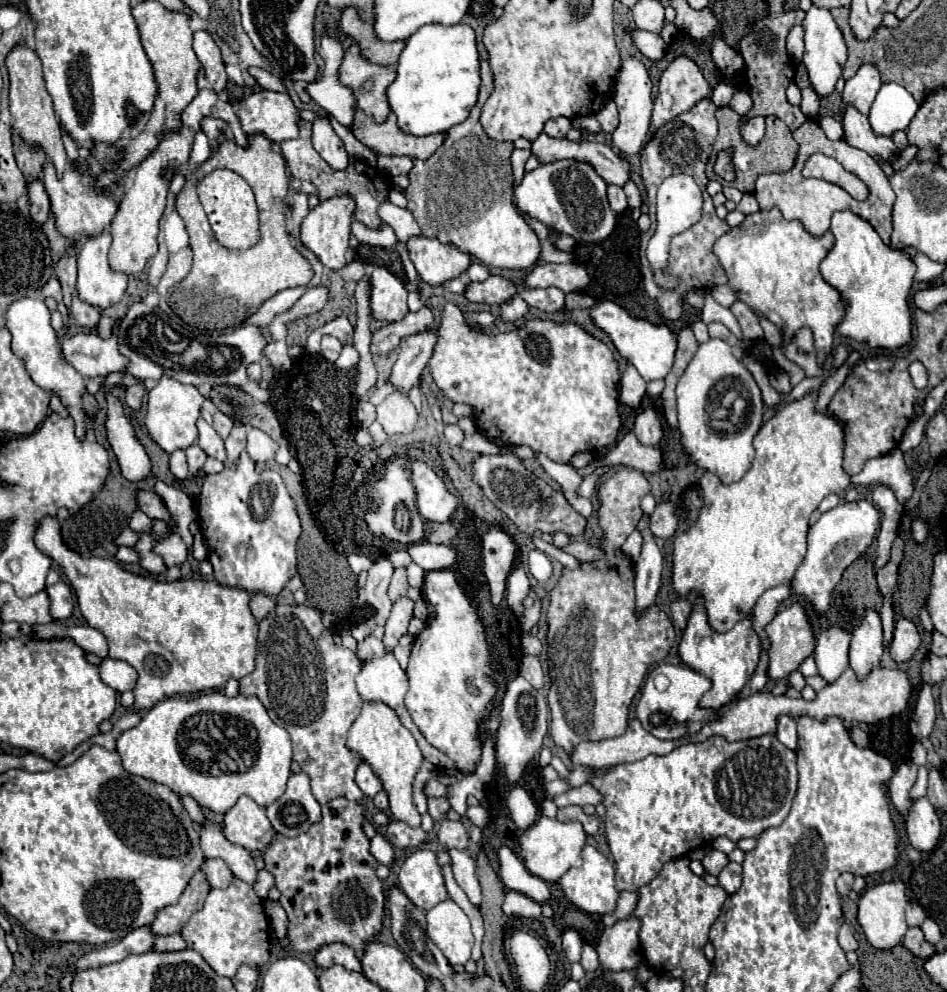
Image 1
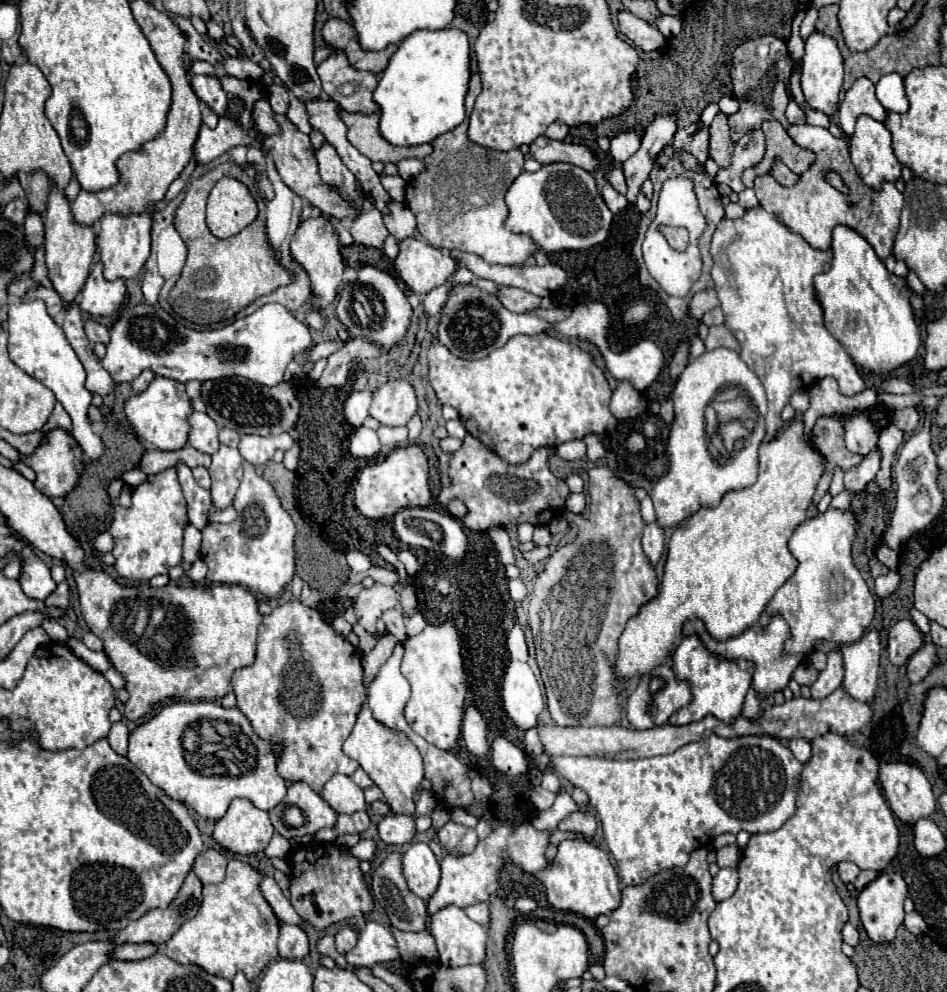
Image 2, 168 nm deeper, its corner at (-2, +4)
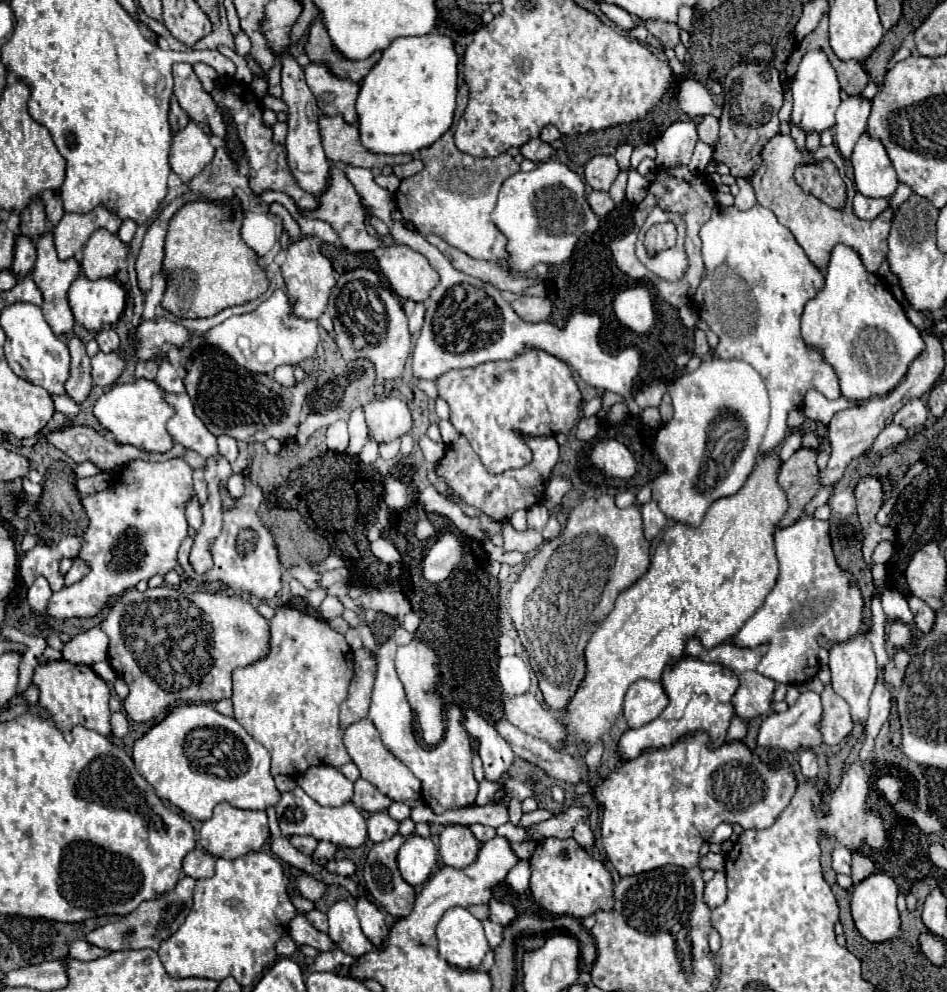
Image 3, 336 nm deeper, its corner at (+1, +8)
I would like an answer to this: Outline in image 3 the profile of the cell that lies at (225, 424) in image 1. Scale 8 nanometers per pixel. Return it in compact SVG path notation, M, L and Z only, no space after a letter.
M226 434L218 436L218 450L220 450L220 454L222 454L222 456L226 456L230 462L234 462L234 460L236 460L236 456L238 456L236 440L234 440L232 436L226 436Z

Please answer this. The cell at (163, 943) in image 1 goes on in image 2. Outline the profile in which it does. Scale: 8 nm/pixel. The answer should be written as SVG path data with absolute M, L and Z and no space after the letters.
M123 944L117 946L109 956L111 960L143 960L155 952L157 948L153 944Z

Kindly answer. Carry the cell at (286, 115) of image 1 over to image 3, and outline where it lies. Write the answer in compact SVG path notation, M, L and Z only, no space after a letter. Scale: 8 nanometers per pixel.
M190 120L190 124L172 138L170 166L184 182L188 182L212 162L214 152L210 134L198 122Z

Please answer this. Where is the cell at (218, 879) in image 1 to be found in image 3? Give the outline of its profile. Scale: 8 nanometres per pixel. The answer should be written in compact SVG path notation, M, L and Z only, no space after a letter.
M194 848L192 852L186 854L182 870L186 876L192 876L196 880L210 878L210 876L214 876L214 862L216 862L216 858L212 854L208 854L206 850Z

